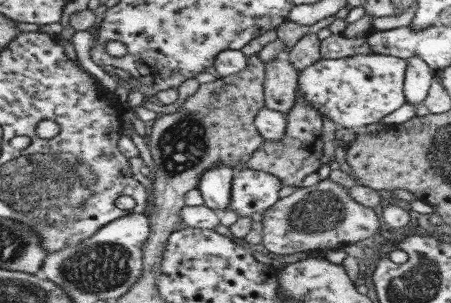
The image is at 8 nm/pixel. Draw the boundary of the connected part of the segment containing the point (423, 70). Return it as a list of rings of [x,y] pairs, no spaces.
[[[418,55],[409,56],[405,60],[407,71],[404,72],[404,97],[405,101],[415,105],[421,103],[427,95],[433,71]]]

